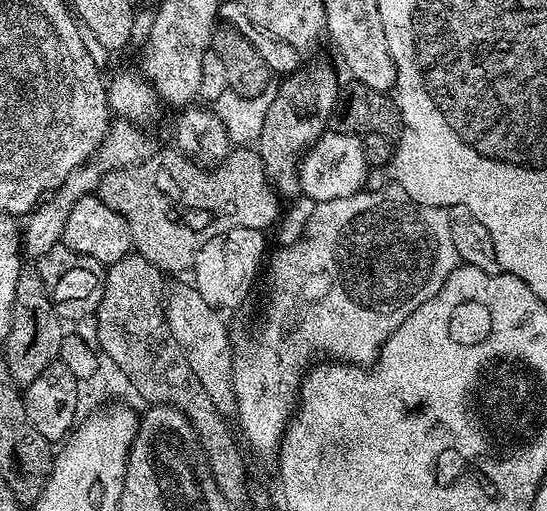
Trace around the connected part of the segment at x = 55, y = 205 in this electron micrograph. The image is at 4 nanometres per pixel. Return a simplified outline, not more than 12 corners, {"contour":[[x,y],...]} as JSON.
{"contour":[[119,119],[101,147],[26,214],[22,252],[38,259],[65,235],[77,199],[109,171],[152,156],[138,124]]}

